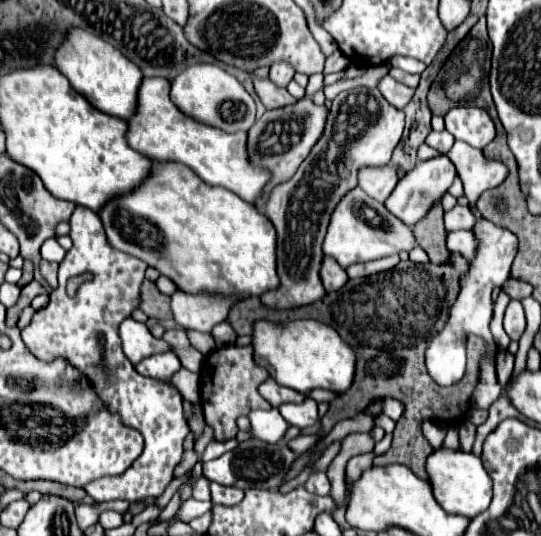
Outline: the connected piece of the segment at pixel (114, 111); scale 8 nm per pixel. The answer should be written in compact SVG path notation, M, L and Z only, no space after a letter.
M73 27L67 31L67 39L63 39L59 51L55 51L55 67L69 79L71 87L75 87L75 91L79 91L99 111L119 119L129 119L135 113L137 89L143 73L119 49L111 47L111 43Z

